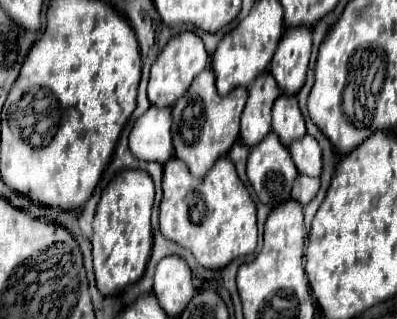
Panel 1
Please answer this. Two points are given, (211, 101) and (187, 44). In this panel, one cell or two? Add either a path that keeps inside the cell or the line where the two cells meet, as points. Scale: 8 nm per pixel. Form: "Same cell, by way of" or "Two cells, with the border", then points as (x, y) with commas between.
Two cells, with the border (171, 108), (178, 102), (178, 99), (184, 96), (192, 81), (202, 71), (210, 67)

